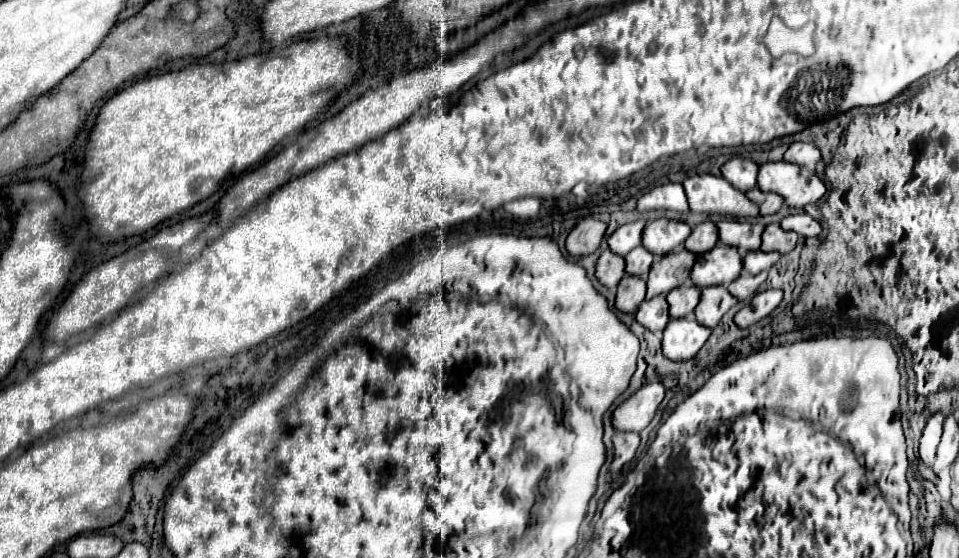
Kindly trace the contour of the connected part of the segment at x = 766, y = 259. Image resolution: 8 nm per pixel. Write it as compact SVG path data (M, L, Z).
M747 251L743 257L743 269L757 275L763 269L771 269L779 261L779 253L763 253L763 251Z

